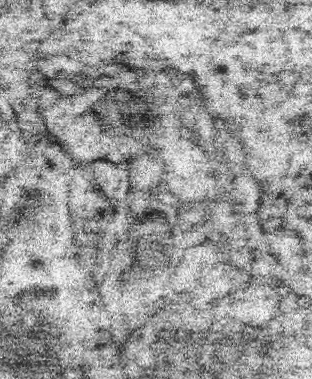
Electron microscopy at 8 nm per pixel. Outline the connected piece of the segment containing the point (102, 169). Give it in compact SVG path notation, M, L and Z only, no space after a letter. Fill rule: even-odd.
M97 161L92 162L85 170L100 186L100 189L113 200L122 200L127 195L130 168L117 163Z

